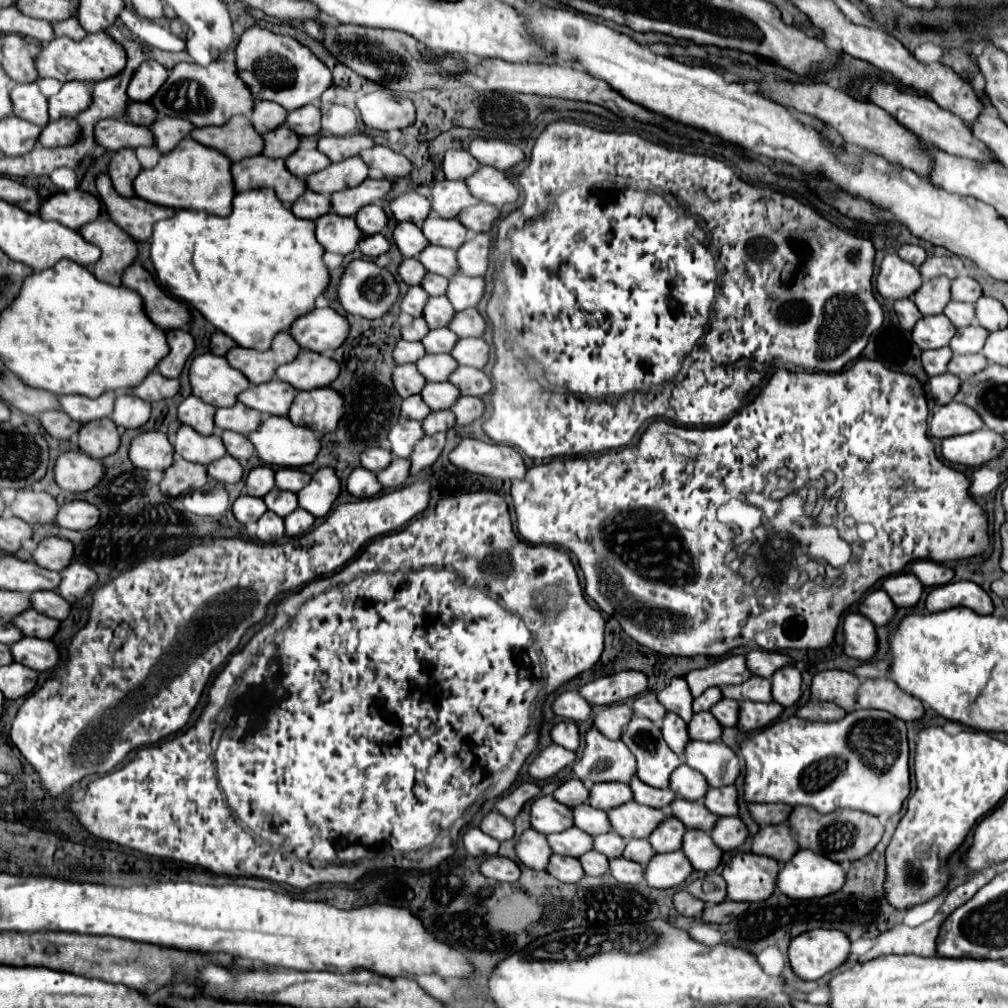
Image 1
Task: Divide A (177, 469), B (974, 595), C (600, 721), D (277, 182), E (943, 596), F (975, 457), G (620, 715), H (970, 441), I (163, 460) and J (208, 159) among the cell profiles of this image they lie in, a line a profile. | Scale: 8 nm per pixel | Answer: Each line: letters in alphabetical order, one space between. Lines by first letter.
A
B E
C G
D
F H
I
J

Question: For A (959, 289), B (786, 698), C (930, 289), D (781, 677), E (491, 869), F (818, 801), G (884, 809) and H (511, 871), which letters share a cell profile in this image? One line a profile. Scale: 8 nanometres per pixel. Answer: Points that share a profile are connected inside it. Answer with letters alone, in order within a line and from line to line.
A
B D
C
E H
F G

